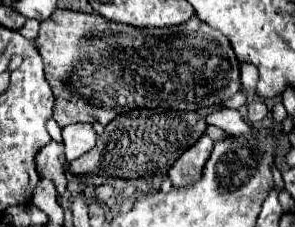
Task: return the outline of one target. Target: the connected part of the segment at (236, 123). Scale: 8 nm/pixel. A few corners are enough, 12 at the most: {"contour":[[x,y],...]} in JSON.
{"contour":[[226,106],[212,110],[206,122],[228,136],[250,132],[238,110]]}

